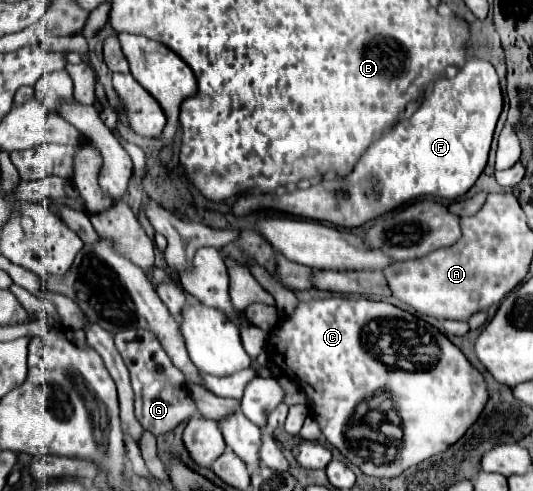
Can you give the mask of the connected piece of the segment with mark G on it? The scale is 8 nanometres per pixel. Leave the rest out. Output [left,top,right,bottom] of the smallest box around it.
[115,329,197,435]

